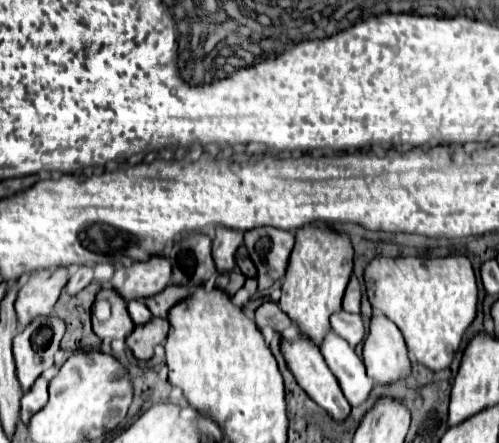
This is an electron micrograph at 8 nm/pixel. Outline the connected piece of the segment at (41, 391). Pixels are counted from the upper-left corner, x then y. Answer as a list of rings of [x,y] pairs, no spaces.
[[[40,376],[34,382],[34,386],[22,396],[22,422],[28,424],[30,418],[46,406],[46,402],[48,402],[48,380]]]

